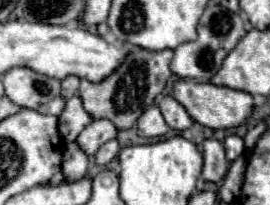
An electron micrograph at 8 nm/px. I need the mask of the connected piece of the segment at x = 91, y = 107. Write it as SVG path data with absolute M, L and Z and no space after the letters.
M134 48L126 62L120 66L120 70L116 70L116 74L112 74L110 78L106 78L100 84L92 84L88 80L80 80L80 88L78 94L82 98L84 110L92 116L92 118L106 118L112 120L114 126L118 130L128 130L132 128L138 118L144 114L144 110L148 110L156 96L164 90L166 80L170 78L170 60L172 60L172 50L162 50L162 52L148 52L148 50L140 50Z

